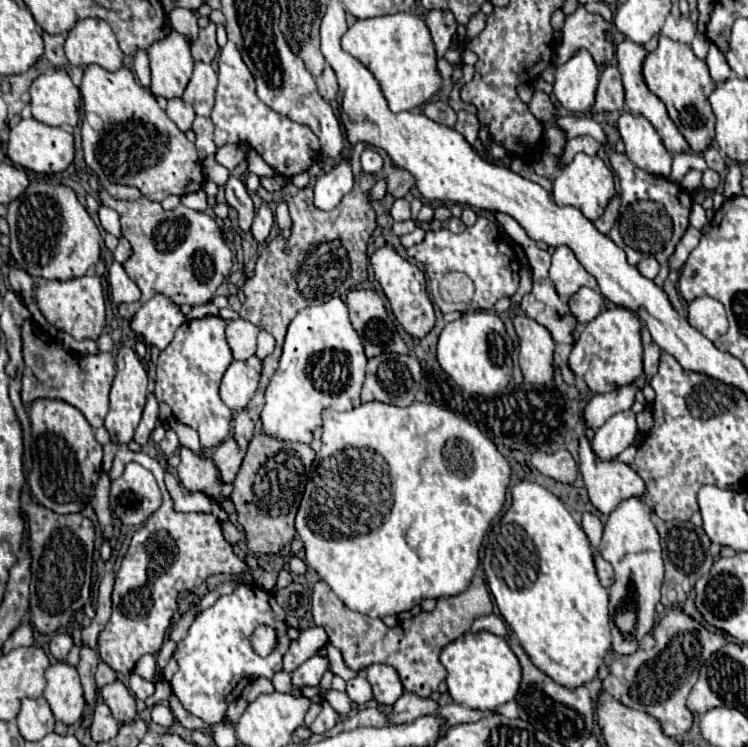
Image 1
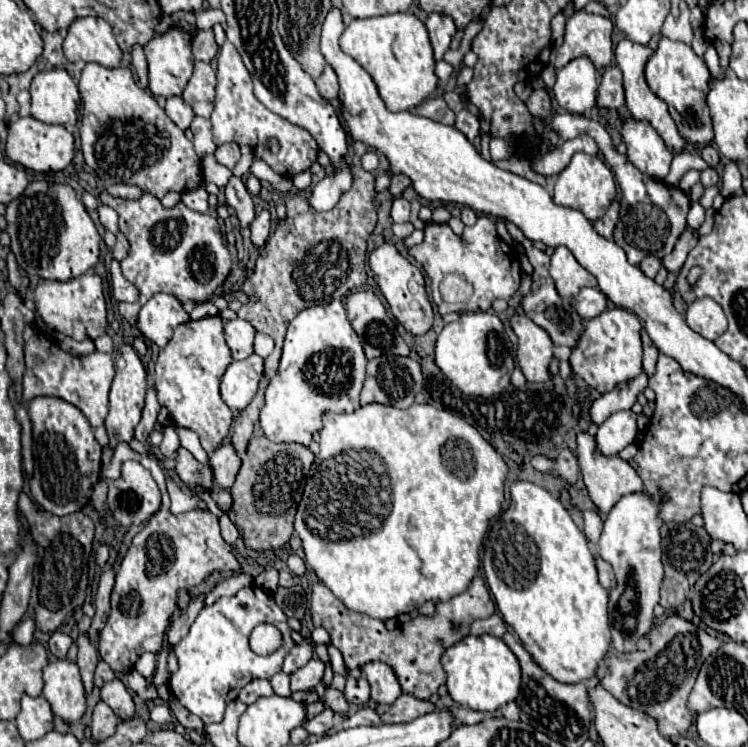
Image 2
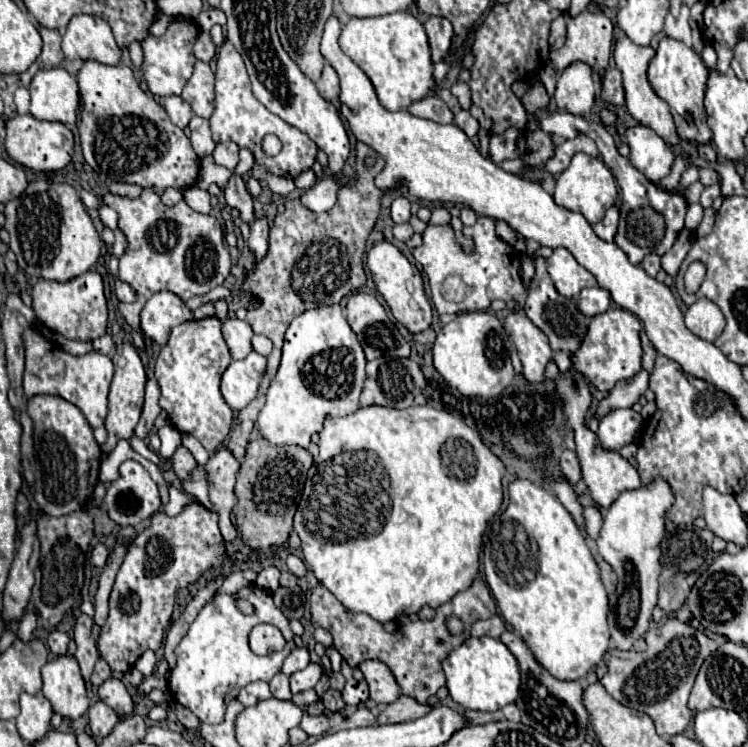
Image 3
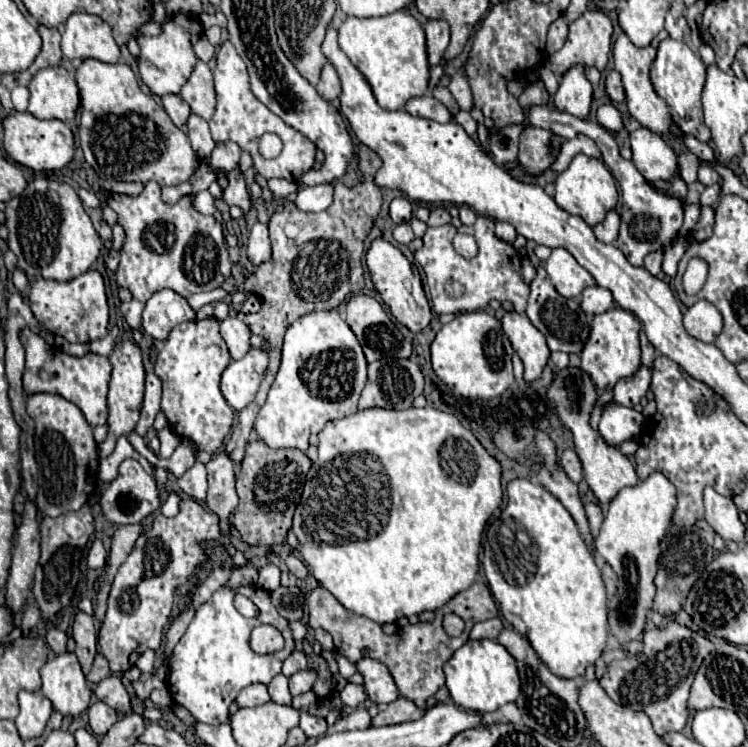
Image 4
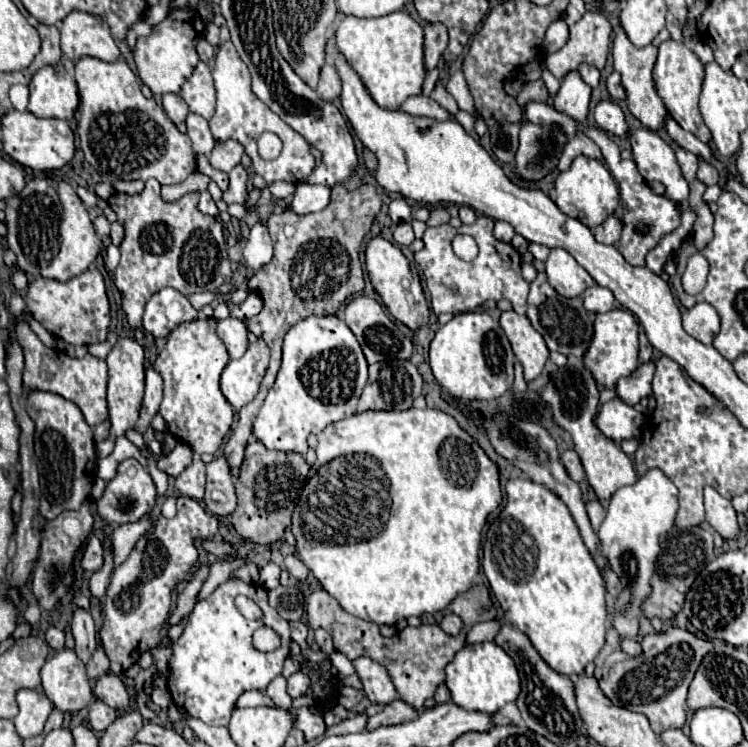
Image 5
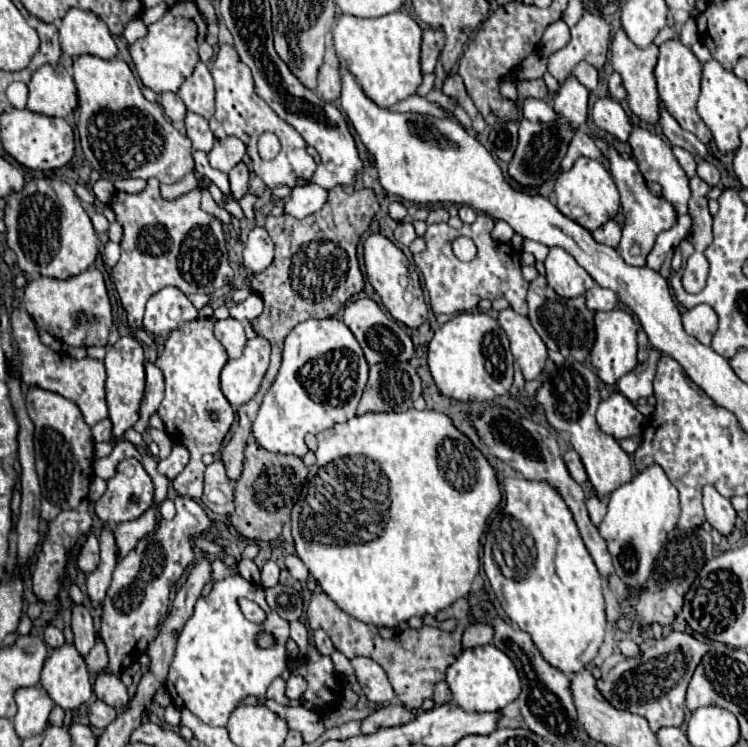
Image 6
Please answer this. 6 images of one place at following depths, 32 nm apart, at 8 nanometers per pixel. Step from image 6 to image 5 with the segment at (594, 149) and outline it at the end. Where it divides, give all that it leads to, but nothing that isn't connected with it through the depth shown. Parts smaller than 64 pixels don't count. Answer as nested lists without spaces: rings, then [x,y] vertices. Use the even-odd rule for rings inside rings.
[[[578,132],[574,138],[570,138],[570,140],[566,142],[564,152],[562,152],[562,156],[560,156],[560,160],[558,160],[556,168],[558,168],[560,172],[568,170],[568,168],[570,168],[570,164],[572,164],[572,160],[574,160],[576,156],[580,156],[580,154],[584,154],[584,156],[588,156],[588,158],[602,160],[600,148],[598,148],[598,146],[596,146],[596,144],[594,144],[586,134]]]

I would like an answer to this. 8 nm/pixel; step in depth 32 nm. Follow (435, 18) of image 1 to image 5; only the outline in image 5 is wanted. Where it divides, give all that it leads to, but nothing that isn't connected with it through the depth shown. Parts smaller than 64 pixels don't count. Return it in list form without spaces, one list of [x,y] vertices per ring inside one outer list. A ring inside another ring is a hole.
[[[428,22],[424,26],[424,62],[426,62],[426,70],[432,70],[434,66],[438,66],[438,62],[442,58],[442,50],[446,50],[446,42],[448,42],[446,26],[442,26],[440,22],[436,22],[436,24]]]

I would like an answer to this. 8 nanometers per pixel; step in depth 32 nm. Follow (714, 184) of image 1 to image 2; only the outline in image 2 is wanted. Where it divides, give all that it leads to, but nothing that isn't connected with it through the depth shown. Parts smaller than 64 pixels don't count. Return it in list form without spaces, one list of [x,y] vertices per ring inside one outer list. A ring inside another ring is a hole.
[[[706,168],[700,174],[702,174],[702,180],[700,182],[704,184],[704,188],[710,188],[710,186],[718,186],[720,184],[720,176],[718,176],[718,172],[714,168]]]

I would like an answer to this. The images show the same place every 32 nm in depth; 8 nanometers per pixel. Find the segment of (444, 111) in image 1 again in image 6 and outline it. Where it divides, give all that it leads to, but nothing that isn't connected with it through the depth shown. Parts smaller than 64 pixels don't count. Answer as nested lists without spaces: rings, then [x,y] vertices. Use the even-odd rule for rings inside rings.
[[[410,96],[402,102],[398,102],[396,106],[392,106],[390,110],[396,110],[396,112],[412,112],[412,114],[428,114],[428,116],[434,116],[434,118],[446,118],[448,114],[436,104],[436,102],[430,102],[422,96]]]

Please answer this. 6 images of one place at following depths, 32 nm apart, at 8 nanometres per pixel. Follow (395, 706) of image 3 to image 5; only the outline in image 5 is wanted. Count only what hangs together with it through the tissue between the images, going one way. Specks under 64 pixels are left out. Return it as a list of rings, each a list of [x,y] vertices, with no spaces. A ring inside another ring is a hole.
[[[400,698],[390,702],[386,708],[382,708],[378,714],[370,716],[368,720],[368,730],[374,730],[378,726],[392,726],[392,724],[404,724],[404,722],[410,722],[414,718],[418,718],[420,712],[410,706],[408,702],[402,702]]]

